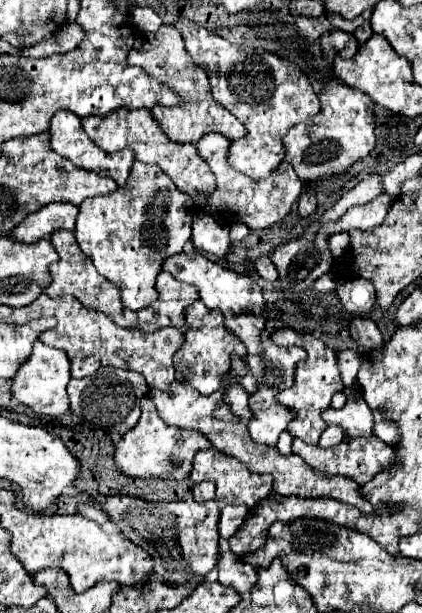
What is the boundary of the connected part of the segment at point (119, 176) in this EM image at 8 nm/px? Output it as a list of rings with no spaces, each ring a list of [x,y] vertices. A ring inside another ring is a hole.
[[[60,110],[58,114],[54,114],[52,122],[50,122],[50,146],[56,150],[56,154],[60,154],[62,158],[74,162],[78,168],[84,168],[84,170],[92,170],[96,174],[106,174],[108,178],[112,178],[118,186],[124,186],[126,180],[128,180],[128,174],[130,174],[130,168],[132,168],[132,162],[134,162],[134,154],[132,150],[120,150],[120,152],[114,152],[114,154],[108,154],[104,150],[100,150],[88,136],[86,132],[82,130],[82,124],[80,124],[80,118],[68,110]]]

